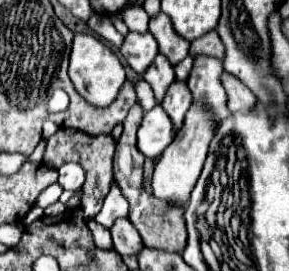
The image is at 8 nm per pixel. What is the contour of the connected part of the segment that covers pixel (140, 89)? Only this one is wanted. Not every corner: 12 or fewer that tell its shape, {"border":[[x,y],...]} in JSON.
{"border":[[135,80],[137,102],[143,112],[154,108],[153,90],[145,80]]}

